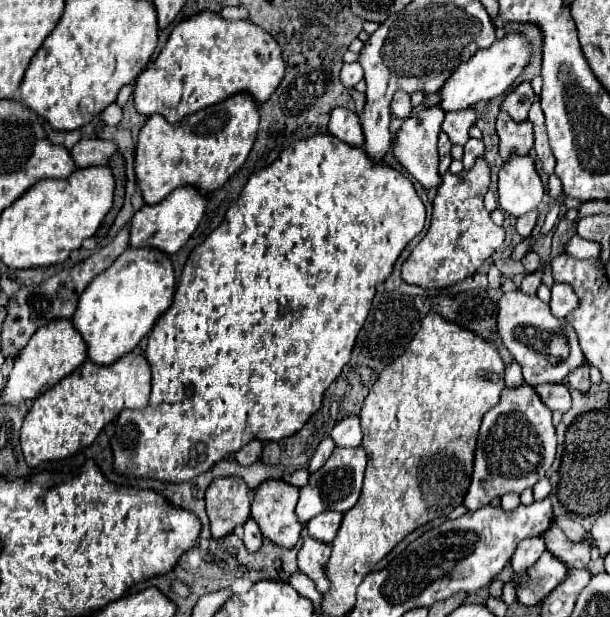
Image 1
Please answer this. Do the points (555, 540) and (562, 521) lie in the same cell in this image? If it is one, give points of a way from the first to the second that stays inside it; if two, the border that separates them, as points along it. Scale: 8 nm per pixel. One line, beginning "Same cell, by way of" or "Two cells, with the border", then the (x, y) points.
Two cells, with the border (553, 521), (558, 524), (562, 532), (570, 540), (574, 542), (588, 541), (592, 544)

